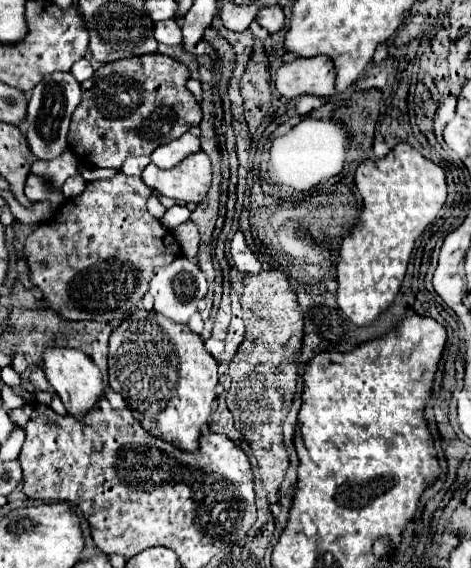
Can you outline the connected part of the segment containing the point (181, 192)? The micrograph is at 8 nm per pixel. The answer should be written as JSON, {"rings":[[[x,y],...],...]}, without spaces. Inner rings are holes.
{"rings":[[[199,151],[167,171],[151,163],[145,167],[141,179],[157,193],[179,203],[201,203],[211,187],[211,159]]]}

